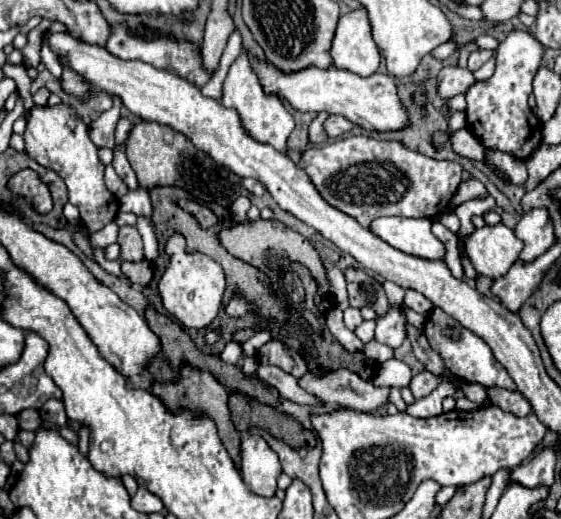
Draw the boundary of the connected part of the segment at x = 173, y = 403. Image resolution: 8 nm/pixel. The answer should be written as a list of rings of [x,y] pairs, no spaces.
[[[183,366],[183,372],[181,372],[181,380],[177,384],[153,384],[151,388],[153,396],[157,396],[165,408],[169,412],[175,412],[175,410],[181,410],[181,408],[189,408],[191,412],[195,414],[203,414],[203,416],[209,416],[217,430],[219,430],[219,438],[223,442],[223,446],[227,448],[231,460],[235,462],[235,468],[239,470],[241,468],[241,436],[237,432],[237,428],[233,426],[231,422],[231,414],[229,414],[229,408],[227,408],[227,398],[229,398],[229,392],[225,392],[225,388],[221,388],[221,384],[217,384],[217,380],[213,380],[213,376],[209,376],[209,372],[193,372],[193,368],[189,366]]]

